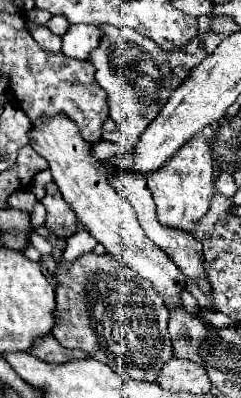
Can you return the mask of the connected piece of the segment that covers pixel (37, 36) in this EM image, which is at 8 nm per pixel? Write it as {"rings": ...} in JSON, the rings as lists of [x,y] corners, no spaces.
{"rings":[[[27,23],[27,29],[31,33],[31,37],[49,53],[59,53],[61,51],[61,37],[53,35],[47,27],[43,25],[35,25],[35,23]]]}

